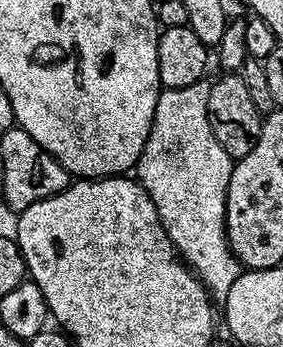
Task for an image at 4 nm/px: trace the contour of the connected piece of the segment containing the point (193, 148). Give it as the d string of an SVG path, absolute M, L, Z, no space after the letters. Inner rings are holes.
M205 80L196 82L192 87L179 89L162 89L156 103L154 125L148 135L148 143L144 143L144 151L136 166L137 180L150 193L152 203L162 220L168 239L172 239L178 256L193 269L206 292L215 302L225 302L232 283L244 272L244 266L238 256L230 249L230 241L226 238L226 196L228 183L234 170L234 161L220 147L216 135L208 119L208 95L210 85Z

